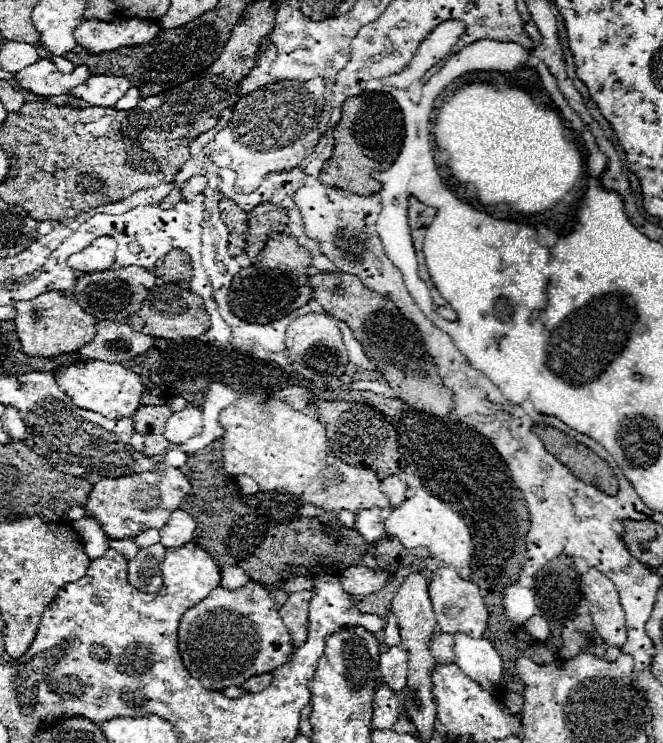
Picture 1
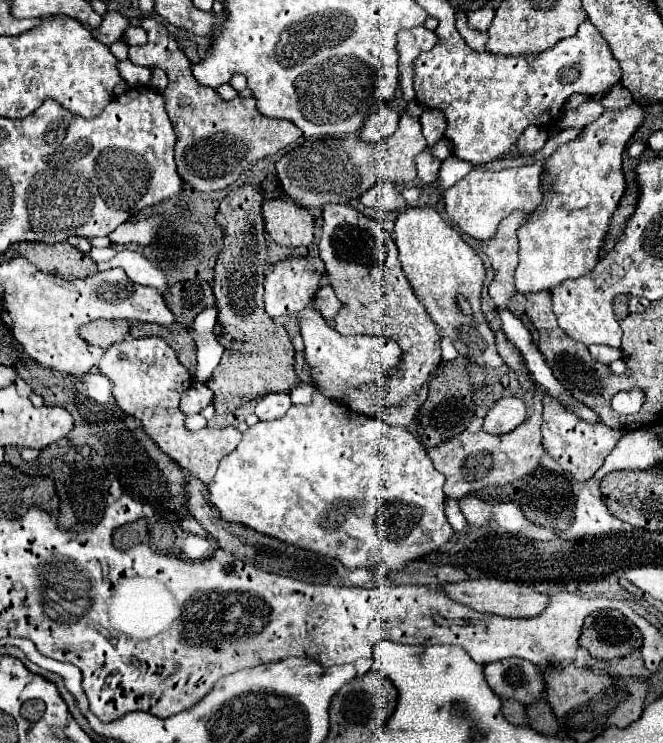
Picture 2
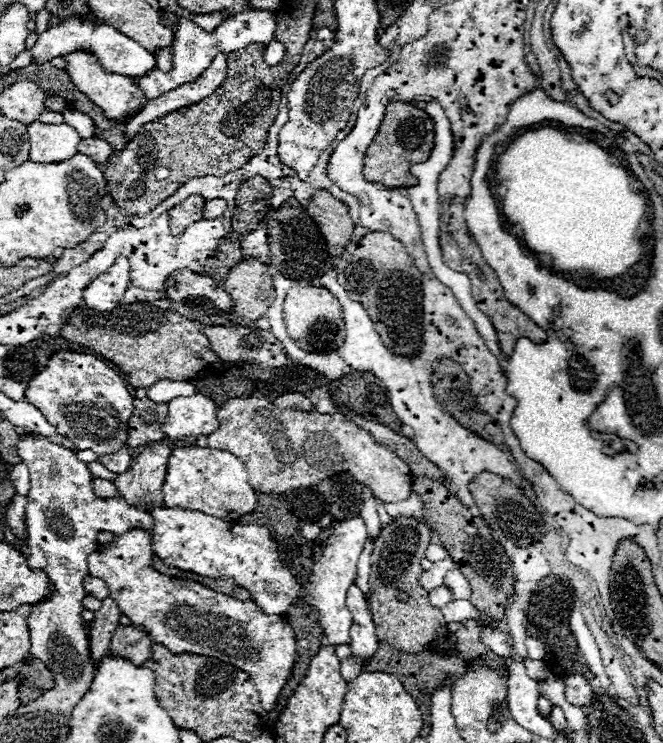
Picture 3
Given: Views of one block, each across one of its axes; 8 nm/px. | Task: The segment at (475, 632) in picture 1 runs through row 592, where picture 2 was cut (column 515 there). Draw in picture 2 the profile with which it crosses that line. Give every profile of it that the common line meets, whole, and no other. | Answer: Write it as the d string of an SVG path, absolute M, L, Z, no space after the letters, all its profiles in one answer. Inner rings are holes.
M536 390L532 416L528 418L528 422L524 422L510 434L494 436L486 432L462 432L456 438L428 450L434 462L434 468L446 476L444 492L448 498L460 500L466 494L474 494L476 490L482 490L486 486L512 484L514 480L532 474L540 466L540 458L546 454L546 450L542 448L542 436L540 436L544 396L546 396L546 390Z

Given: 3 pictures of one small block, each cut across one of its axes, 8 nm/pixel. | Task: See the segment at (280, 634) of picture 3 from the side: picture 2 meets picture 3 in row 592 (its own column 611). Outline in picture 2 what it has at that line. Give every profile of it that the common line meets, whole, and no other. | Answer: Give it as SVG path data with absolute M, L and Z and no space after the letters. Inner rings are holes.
M638 104L626 110L606 110L594 124L584 128L578 140L562 144L546 158L542 182L548 180L554 194L548 196L536 216L518 230L520 264L514 276L518 292L552 290L568 278L588 274L596 266L612 214L626 190L622 154L642 118L644 110Z

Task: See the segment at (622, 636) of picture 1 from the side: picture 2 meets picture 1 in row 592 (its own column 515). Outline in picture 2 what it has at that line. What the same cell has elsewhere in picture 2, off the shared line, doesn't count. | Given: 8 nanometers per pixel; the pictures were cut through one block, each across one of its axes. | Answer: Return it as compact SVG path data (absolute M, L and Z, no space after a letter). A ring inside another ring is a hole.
M476 578L476 580L464 580L456 584L444 584L442 590L446 592L448 598L470 606L472 610L478 612L488 612L488 614L498 614L506 618L530 618L530 616L540 616L548 604L548 596L536 592L528 584L520 582L502 582L496 578Z

